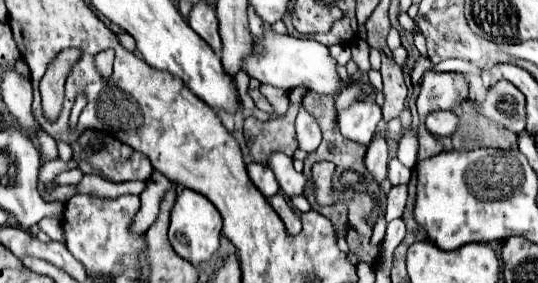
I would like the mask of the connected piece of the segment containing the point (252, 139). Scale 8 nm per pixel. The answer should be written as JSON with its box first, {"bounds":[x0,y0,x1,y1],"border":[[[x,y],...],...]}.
{"bounds":[244,88,306,162],"border":[[[296,88],[290,92],[290,108],[284,116],[272,118],[270,122],[262,122],[254,116],[244,122],[244,138],[250,150],[252,160],[266,162],[270,152],[284,152],[286,156],[294,156],[298,150],[294,118],[298,112],[298,102],[306,94],[306,88]]]}

